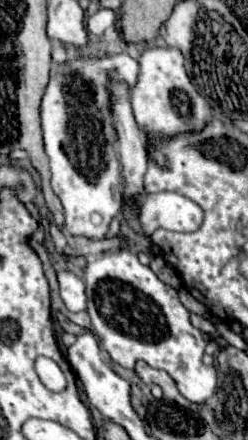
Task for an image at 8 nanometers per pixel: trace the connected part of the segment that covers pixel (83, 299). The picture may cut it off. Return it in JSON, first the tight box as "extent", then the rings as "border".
{"extent":[57,269,87,311],"border":[[[63,269],[57,273],[59,287],[61,287],[61,299],[67,305],[69,311],[85,311],[87,309],[87,295],[85,295],[85,283],[79,279],[73,271]]]}

